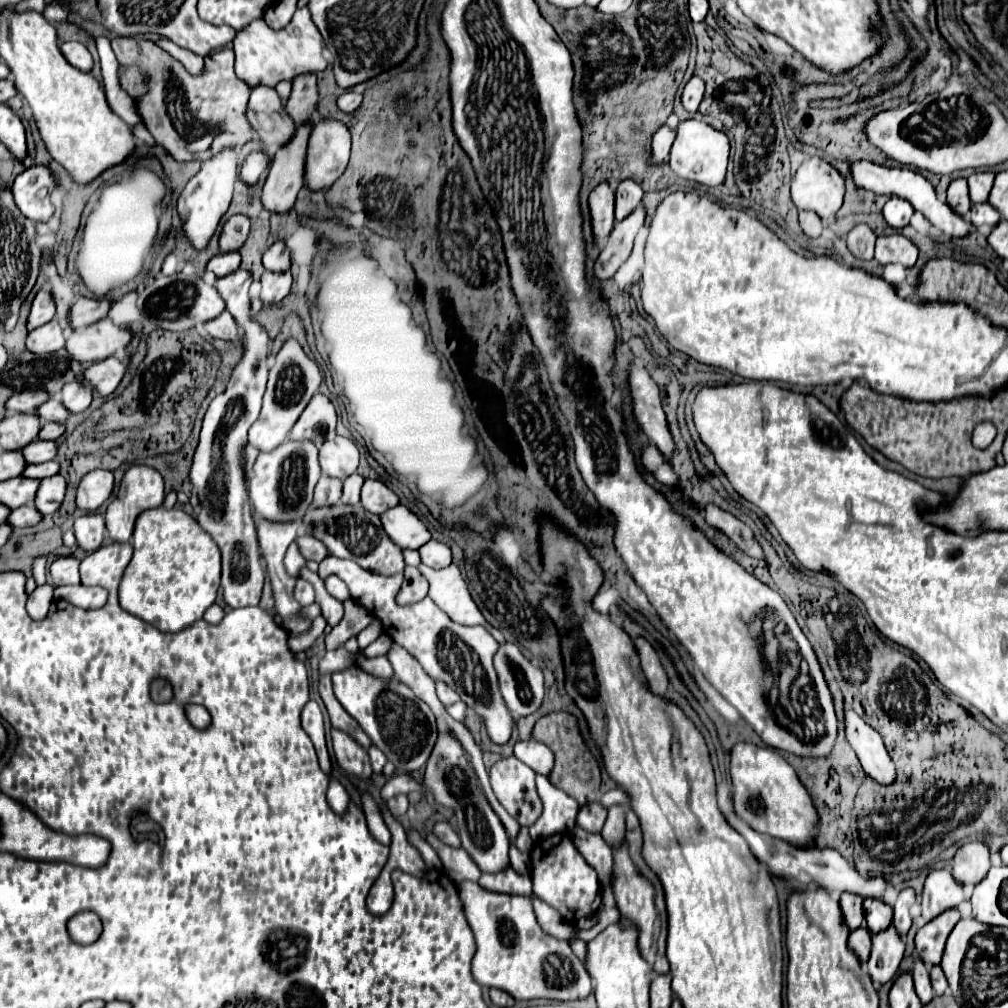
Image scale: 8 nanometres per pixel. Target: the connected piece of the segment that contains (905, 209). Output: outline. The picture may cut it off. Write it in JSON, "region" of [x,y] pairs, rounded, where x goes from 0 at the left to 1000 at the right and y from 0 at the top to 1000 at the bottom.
{"region":[[[884,195],[876,205],[876,213],[878,213],[880,221],[888,227],[894,227],[894,225],[902,223],[902,217],[904,217],[906,209],[908,207],[904,205],[904,201],[900,201],[894,195]]]}

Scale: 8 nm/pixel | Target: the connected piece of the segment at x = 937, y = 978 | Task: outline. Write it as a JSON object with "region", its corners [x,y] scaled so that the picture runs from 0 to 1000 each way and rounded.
{"region":[[[924,959],[924,975],[926,975],[928,987],[936,987],[936,983],[939,981],[939,971],[938,971],[934,959]]]}

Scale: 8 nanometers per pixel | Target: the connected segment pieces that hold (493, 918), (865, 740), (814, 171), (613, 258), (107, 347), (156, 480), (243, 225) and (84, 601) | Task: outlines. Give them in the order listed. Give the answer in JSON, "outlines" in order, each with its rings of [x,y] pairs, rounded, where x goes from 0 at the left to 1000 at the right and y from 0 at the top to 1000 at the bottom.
{"outlines":[[[[459,874],[455,878],[455,886],[461,898],[463,914],[473,934],[473,945],[469,949],[469,969],[475,977],[499,981],[513,993],[570,993],[580,991],[586,985],[588,979],[582,961],[570,949],[563,934],[555,934],[535,920],[529,906],[527,890],[493,888],[477,882],[469,874]]],[[[838,701],[838,711],[840,735],[848,743],[858,767],[872,779],[888,777],[888,757],[884,755],[874,729],[858,715],[854,715],[854,711],[848,709],[842,701]]],[[[807,154],[789,172],[785,195],[793,207],[805,207],[822,217],[836,203],[838,178],[824,162]]],[[[634,205],[622,217],[614,219],[608,225],[602,243],[598,245],[598,249],[594,251],[594,255],[590,259],[590,265],[588,265],[590,277],[594,277],[594,279],[606,277],[612,271],[612,267],[624,257],[630,233],[638,225],[638,219],[640,219],[640,207]]],[[[98,316],[88,324],[74,326],[64,346],[72,358],[78,360],[94,360],[110,354],[116,346],[126,344],[130,338],[130,330],[126,326],[116,324],[110,316]]],[[[132,461],[124,467],[116,493],[114,497],[108,499],[106,509],[104,509],[104,517],[106,517],[106,527],[110,531],[112,537],[128,537],[132,531],[132,523],[134,523],[134,515],[138,513],[138,509],[142,509],[144,505],[154,505],[160,503],[164,495],[164,483],[162,483],[162,473],[156,465],[152,463],[144,463],[144,461]]],[[[231,213],[231,215],[223,221],[221,231],[219,231],[219,235],[217,235],[217,245],[219,245],[219,249],[235,249],[235,247],[239,247],[241,241],[245,239],[247,227],[249,227],[247,215],[243,215],[243,213]]],[[[82,580],[61,581],[54,584],[54,593],[64,594],[82,604],[98,604],[106,596],[106,586],[100,582]]]]}

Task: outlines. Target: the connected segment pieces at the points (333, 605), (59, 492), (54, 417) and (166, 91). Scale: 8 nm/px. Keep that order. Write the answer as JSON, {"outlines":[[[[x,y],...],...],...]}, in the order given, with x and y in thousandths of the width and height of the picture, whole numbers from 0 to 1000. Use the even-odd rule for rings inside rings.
{"outlines":[[[[307,572],[307,576],[311,578],[313,582],[313,588],[314,588],[314,598],[318,600],[318,610],[324,614],[324,618],[328,622],[332,622],[338,614],[340,614],[340,598],[338,596],[332,596],[324,584],[322,584],[322,578],[316,574],[316,572]]],[[[61,471],[45,473],[39,479],[33,501],[41,511],[49,511],[59,505],[59,501],[63,499],[63,491],[64,491],[64,475]]],[[[51,394],[51,396],[47,396],[43,402],[37,404],[37,412],[39,412],[39,416],[43,416],[43,418],[64,420],[64,416],[66,416],[70,410],[66,410],[66,406],[63,406],[63,404],[59,402],[59,396],[57,396],[57,394]]],[[[138,35],[136,37],[112,37],[110,45],[116,55],[118,64],[122,64],[122,66],[124,64],[138,64],[140,68],[144,68],[150,74],[148,90],[136,102],[136,108],[144,120],[144,126],[154,136],[154,140],[160,146],[164,146],[166,152],[174,160],[205,160],[225,146],[237,150],[241,144],[251,140],[251,128],[245,120],[245,102],[247,102],[249,88],[245,84],[241,84],[241,80],[237,80],[231,70],[233,55],[231,55],[229,47],[221,47],[221,49],[215,49],[209,55],[205,55],[203,57],[203,72],[199,76],[191,76],[184,70],[182,63],[178,63],[168,53],[158,49],[146,37],[138,37]]]]}

